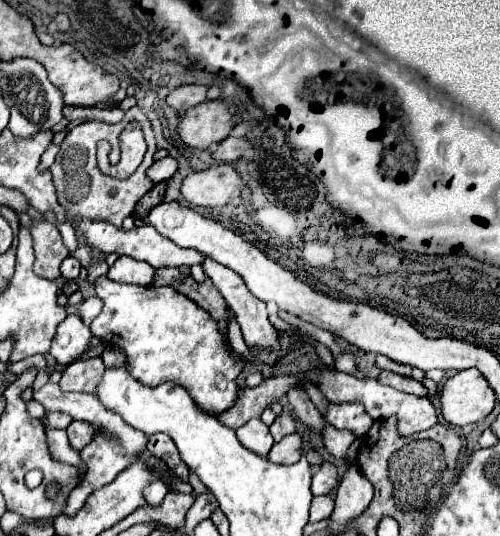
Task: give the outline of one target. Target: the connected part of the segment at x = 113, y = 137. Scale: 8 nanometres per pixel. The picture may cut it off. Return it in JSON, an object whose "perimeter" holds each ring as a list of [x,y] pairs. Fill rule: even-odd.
{"perimeter":[[[131,107],[129,111],[125,111],[125,119],[121,123],[117,123],[117,125],[107,125],[107,123],[101,123],[101,121],[85,121],[85,123],[75,125],[67,133],[67,137],[63,139],[63,143],[59,147],[59,153],[55,157],[55,163],[49,169],[51,175],[53,175],[53,185],[55,185],[55,191],[57,191],[59,205],[65,209],[65,213],[67,213],[67,217],[71,221],[73,221],[73,217],[85,217],[85,219],[91,219],[91,221],[107,221],[107,223],[113,223],[115,227],[121,227],[123,219],[133,213],[137,201],[147,191],[151,191],[151,187],[155,185],[147,177],[147,169],[153,163],[153,153],[155,151],[157,151],[157,147],[155,147],[155,135],[153,135],[151,123],[149,123],[149,119],[145,117],[145,113],[139,107]],[[131,121],[141,125],[145,141],[147,141],[147,153],[145,153],[143,163],[137,167],[137,171],[129,179],[119,181],[119,179],[115,179],[111,175],[103,175],[101,169],[97,167],[97,161],[95,161],[97,141],[107,139],[111,143],[109,161],[119,163],[119,151],[121,151],[119,149],[119,135]]]}

